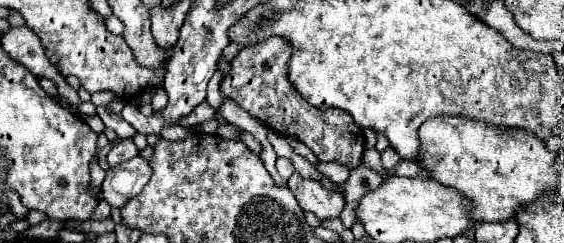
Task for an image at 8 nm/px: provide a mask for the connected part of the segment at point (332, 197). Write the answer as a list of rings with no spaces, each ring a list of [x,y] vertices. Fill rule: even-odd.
[[[293,174],[287,182],[289,190],[297,198],[299,206],[305,212],[313,212],[319,220],[337,218],[345,206],[345,198],[337,190],[327,190],[319,182],[303,178],[301,174]]]

